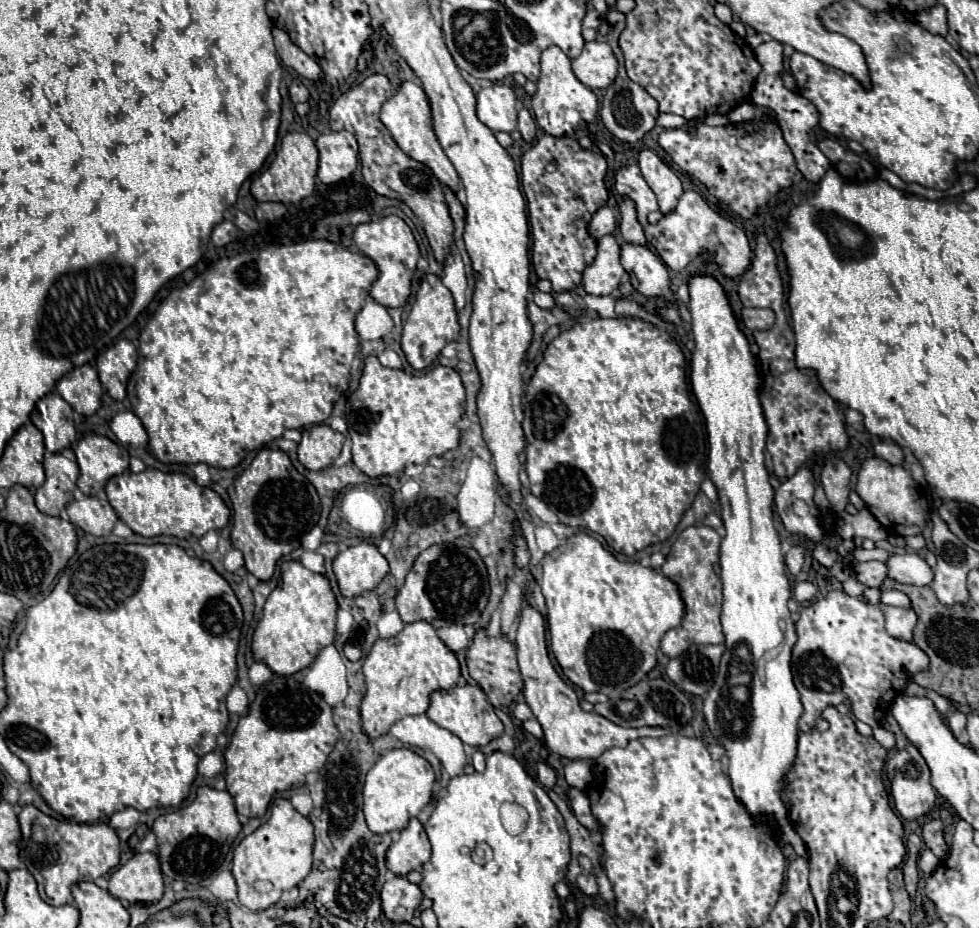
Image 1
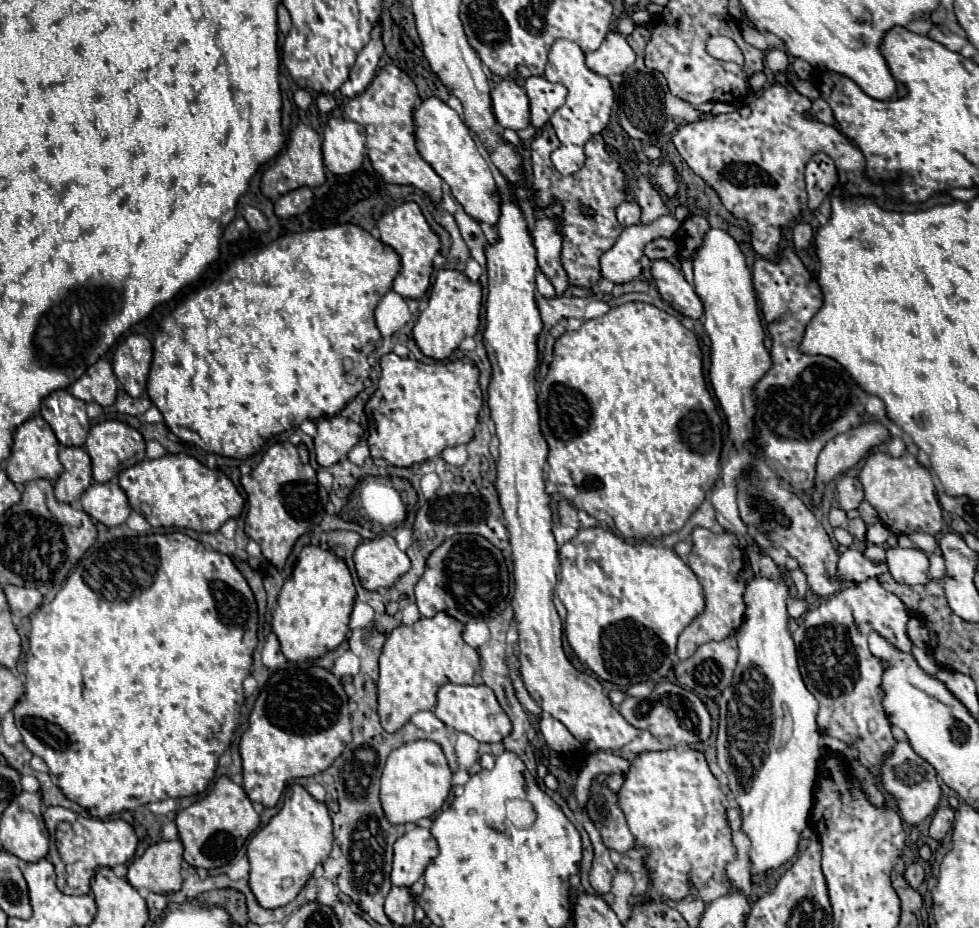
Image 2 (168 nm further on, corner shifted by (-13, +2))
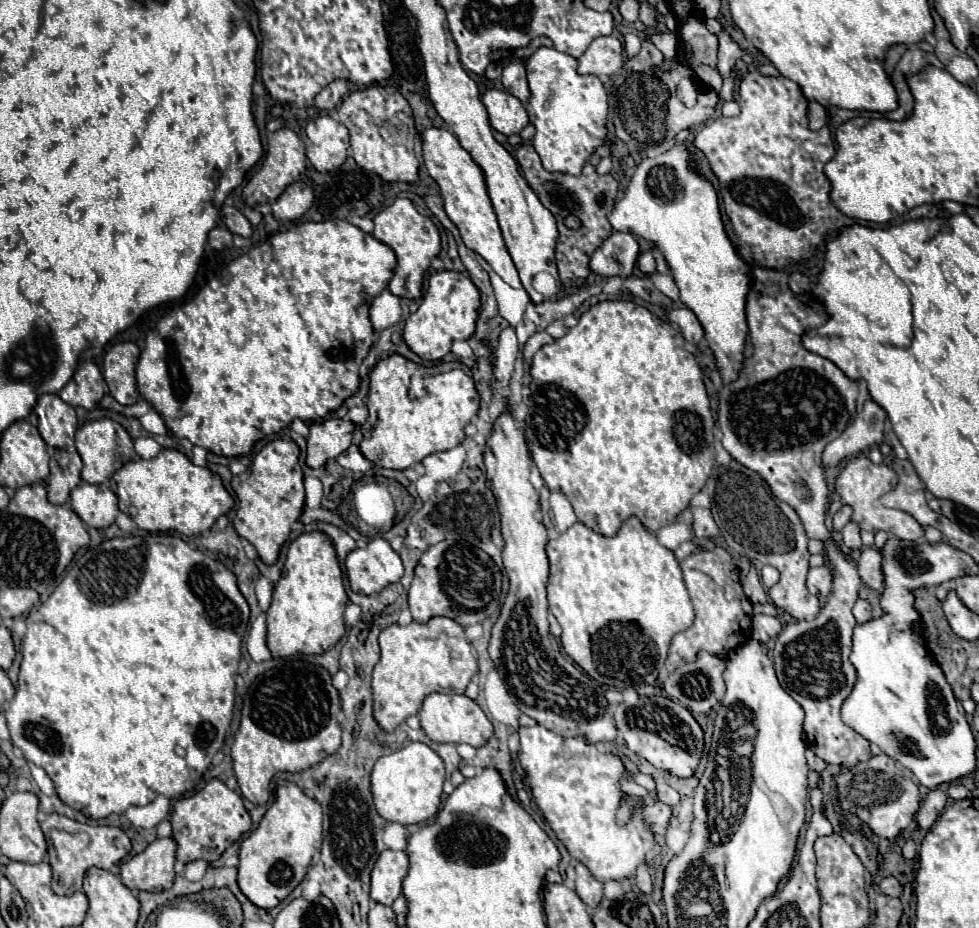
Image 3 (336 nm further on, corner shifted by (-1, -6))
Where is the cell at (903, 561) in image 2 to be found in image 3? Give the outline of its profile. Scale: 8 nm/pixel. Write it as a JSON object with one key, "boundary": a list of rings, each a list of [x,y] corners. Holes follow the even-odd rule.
{"boundary":[[[863,548],[857,558],[857,572],[863,584],[871,590],[883,590],[883,572],[881,572],[881,552],[875,548]]]}

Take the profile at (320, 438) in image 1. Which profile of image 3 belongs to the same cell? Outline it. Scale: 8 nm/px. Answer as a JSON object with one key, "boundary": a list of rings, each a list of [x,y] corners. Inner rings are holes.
{"boundary":[[[329,418],[315,422],[309,428],[311,434],[307,438],[307,464],[311,468],[321,468],[329,458],[337,458],[351,446],[355,424],[341,418]]]}

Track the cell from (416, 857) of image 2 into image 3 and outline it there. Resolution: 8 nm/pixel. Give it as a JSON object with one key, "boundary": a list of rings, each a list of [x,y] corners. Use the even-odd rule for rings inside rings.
{"boundary":[[[385,850],[371,872],[371,900],[391,906],[401,894],[401,882],[407,874],[409,858],[405,852]]]}

